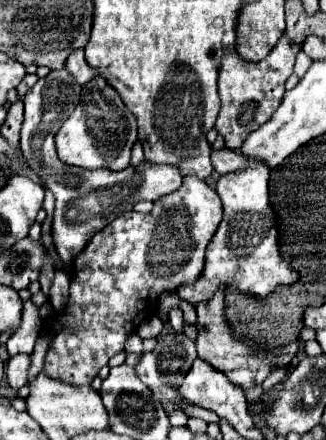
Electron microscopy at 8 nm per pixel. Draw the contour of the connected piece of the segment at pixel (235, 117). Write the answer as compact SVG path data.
M287 33L279 39L279 43L271 49L271 53L259 63L245 63L243 57L235 49L225 49L221 69L219 69L219 97L221 97L221 111L217 117L217 131L223 135L225 145L229 149L239 149L249 133L257 131L265 125L275 109L281 105L285 95L285 81L293 73L295 57L301 51L301 43L291 43Z

